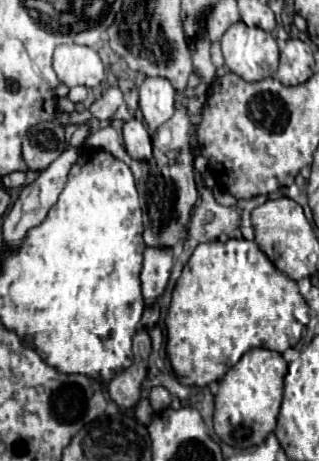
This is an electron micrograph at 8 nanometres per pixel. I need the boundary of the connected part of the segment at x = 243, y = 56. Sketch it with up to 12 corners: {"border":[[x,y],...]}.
{"border":[[239,21],[221,39],[225,65],[245,81],[277,73],[271,33]]}

